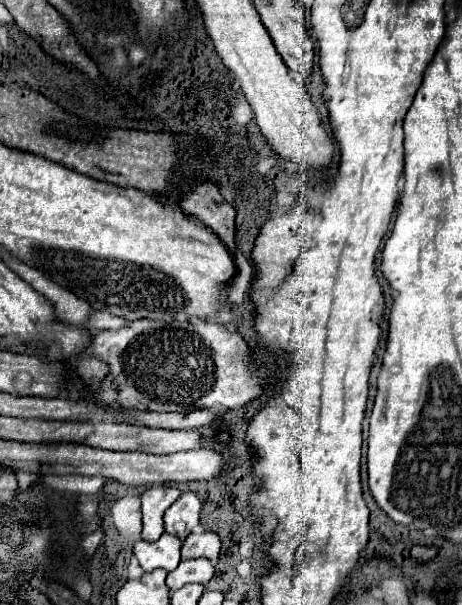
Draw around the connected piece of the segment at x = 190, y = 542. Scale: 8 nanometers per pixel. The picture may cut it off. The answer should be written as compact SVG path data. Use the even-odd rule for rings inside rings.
M194 531L182 543L182 559L206 557L212 563L218 561L220 539L214 531Z

